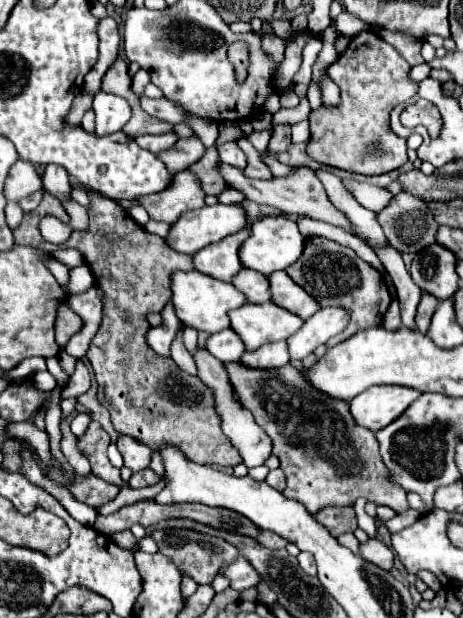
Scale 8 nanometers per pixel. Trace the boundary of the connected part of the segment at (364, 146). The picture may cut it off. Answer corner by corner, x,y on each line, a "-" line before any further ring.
373,30
351,38
347,50
329,66
329,76
341,88
339,108
319,108
309,114
311,140
307,152
313,160
357,174
385,174
407,162
407,140
389,128
389,112
417,94
417,82
409,78
411,66

